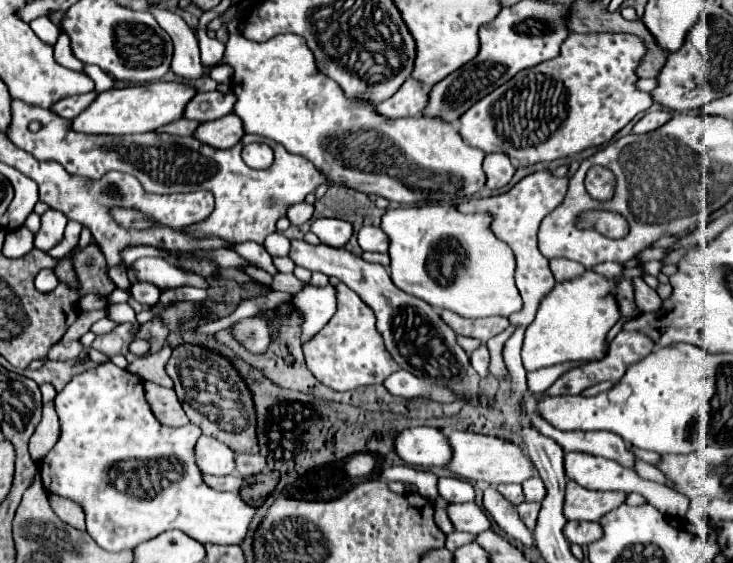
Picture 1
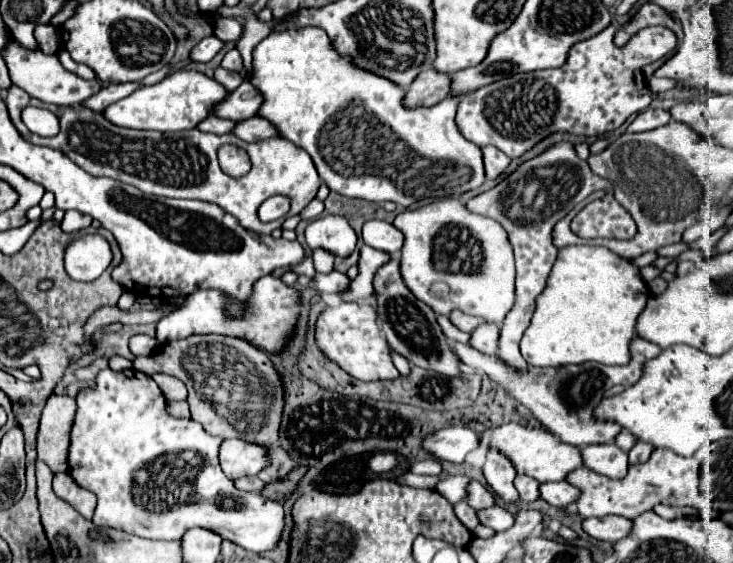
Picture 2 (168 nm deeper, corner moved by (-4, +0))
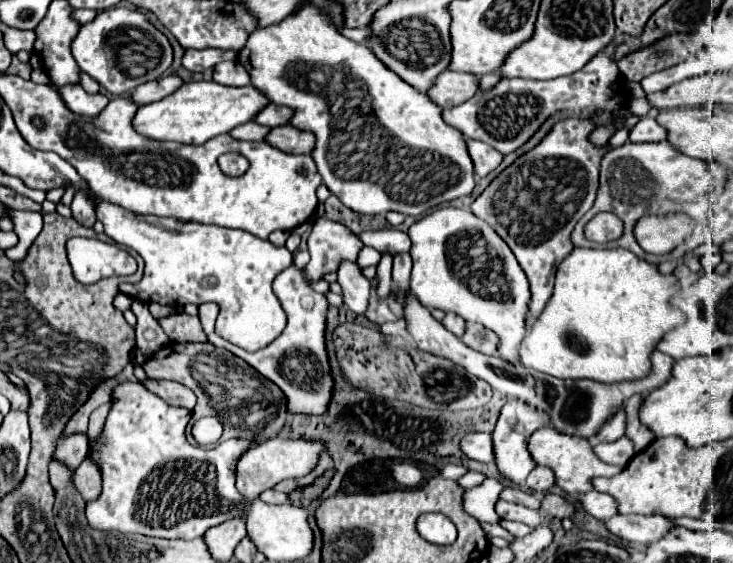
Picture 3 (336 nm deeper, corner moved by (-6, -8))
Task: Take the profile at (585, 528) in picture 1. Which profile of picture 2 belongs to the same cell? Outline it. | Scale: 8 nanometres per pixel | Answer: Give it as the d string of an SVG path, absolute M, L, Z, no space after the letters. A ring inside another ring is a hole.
M603 516L603 518L585 518L583 520L583 530L595 538L595 540L605 540L605 542L615 542L625 538L629 534L631 520L617 518L617 516Z

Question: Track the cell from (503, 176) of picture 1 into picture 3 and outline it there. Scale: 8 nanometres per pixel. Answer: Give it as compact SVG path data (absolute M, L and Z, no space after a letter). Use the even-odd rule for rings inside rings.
M465 138L465 144L467 144L467 152L469 152L469 156L473 160L473 166L475 166L475 176L479 176L479 178L487 176L503 160L503 154L499 154L489 144L483 144L481 140Z

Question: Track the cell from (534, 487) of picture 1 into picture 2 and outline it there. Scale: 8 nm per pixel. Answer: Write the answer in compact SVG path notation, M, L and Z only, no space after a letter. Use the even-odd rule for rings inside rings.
M545 482L539 486L539 492L549 506L569 506L577 500L577 490L567 482Z

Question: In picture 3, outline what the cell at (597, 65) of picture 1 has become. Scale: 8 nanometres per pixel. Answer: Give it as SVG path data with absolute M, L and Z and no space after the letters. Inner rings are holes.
M605 50L603 54L597 54L587 66L583 66L583 70L555 78L553 82L503 78L491 90L479 92L467 102L443 110L443 120L457 128L463 136L487 142L501 154L509 154L521 144L525 144L537 132L537 128L557 110L575 108L579 116L583 114L589 118L599 110L603 110L605 116L609 112L613 114L615 110L619 110L627 102L627 94L623 88L619 92L611 90L609 86L615 82L621 82L621 74L617 70L617 64L609 58Z

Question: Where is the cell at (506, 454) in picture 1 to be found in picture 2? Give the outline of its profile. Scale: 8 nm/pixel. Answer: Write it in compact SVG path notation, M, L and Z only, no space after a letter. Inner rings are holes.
M517 422L481 432L481 446L483 448L493 448L493 450L505 454L513 462L517 474L531 476L537 482L565 480L565 476L571 470L581 466L581 450L577 446L567 446L567 444L559 442L545 428L529 428L529 426L521 426Z

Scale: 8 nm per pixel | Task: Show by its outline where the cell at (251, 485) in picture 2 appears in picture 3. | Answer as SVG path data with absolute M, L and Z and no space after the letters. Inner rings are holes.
M267 490L261 494L261 500L267 504L287 504L289 502L289 494L283 492L275 492L275 490Z

